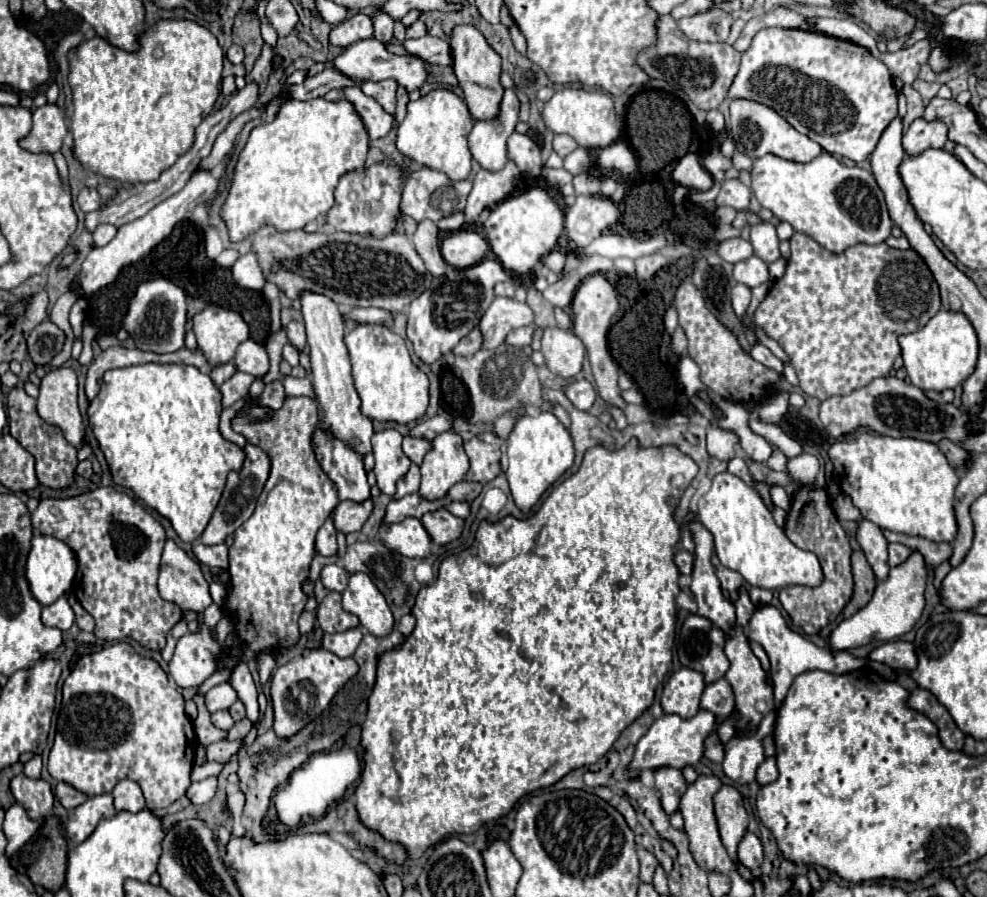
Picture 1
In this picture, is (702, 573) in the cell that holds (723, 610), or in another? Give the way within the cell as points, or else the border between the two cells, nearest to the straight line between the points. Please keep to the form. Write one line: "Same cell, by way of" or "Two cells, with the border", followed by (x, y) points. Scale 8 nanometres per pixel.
Same cell, by way of (713, 591)

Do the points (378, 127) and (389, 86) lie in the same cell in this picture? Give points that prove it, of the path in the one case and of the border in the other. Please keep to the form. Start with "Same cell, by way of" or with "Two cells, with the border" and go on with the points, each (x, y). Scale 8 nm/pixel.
Two cells, with the border (359, 84), (361, 90), (367, 96), (370, 96), (371, 98), (373, 98), (373, 100), (376, 100), (385, 109), (385, 112), (394, 115)

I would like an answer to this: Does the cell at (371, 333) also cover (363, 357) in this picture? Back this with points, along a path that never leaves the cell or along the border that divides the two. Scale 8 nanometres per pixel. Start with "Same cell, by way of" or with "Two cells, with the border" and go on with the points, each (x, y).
Same cell, by way of (369, 345)

